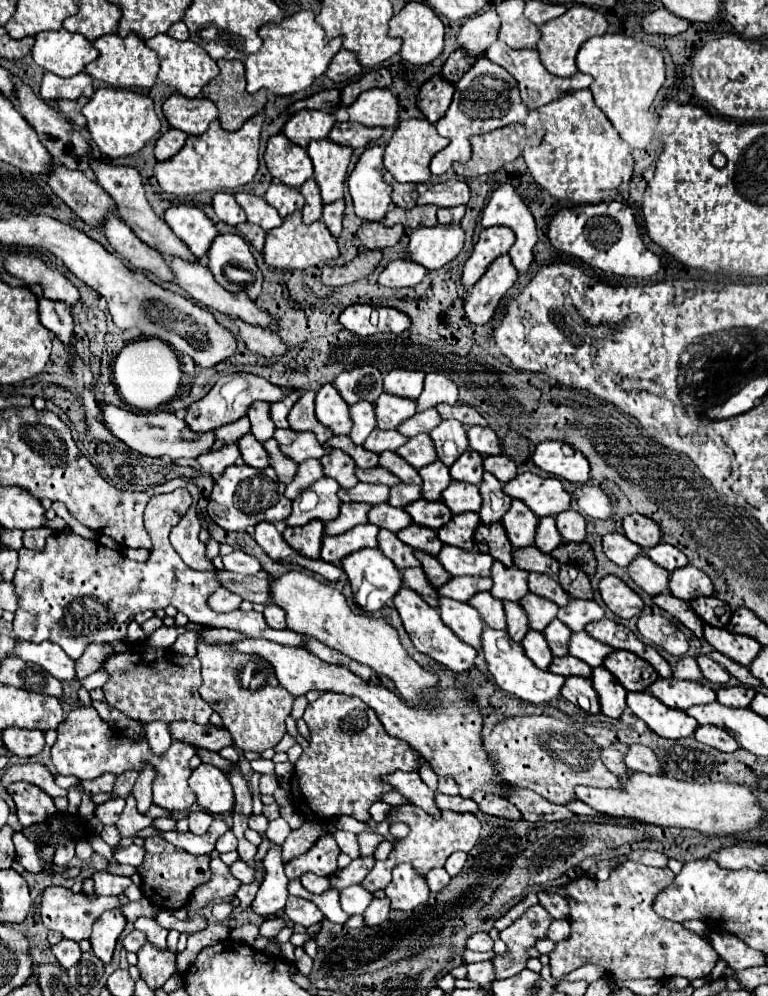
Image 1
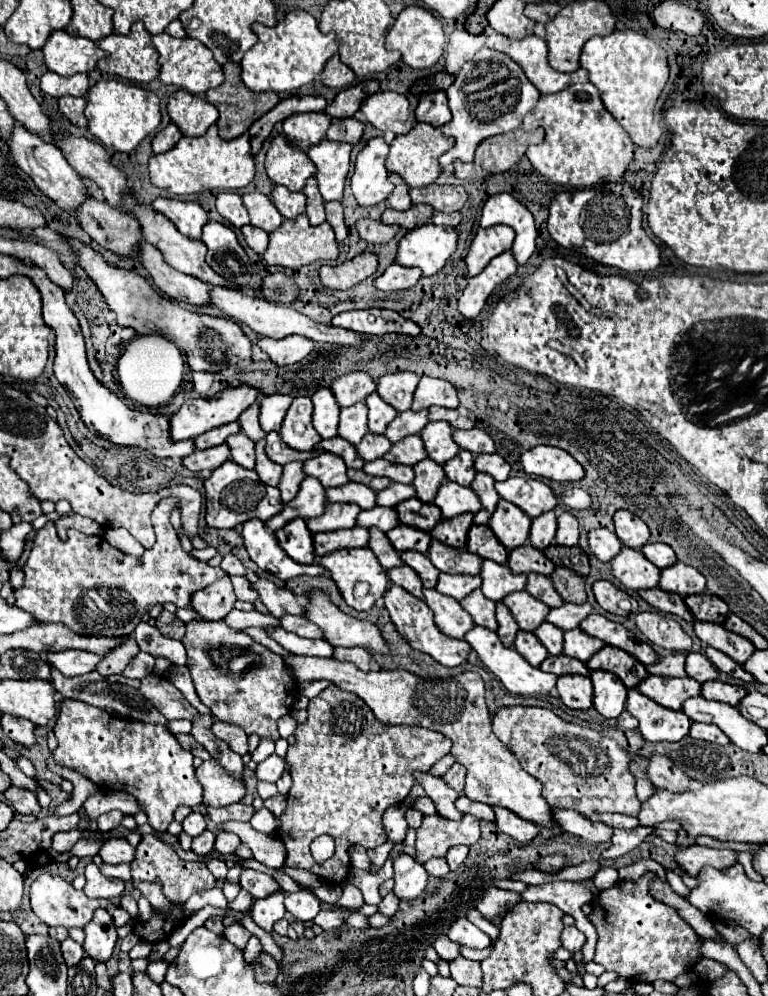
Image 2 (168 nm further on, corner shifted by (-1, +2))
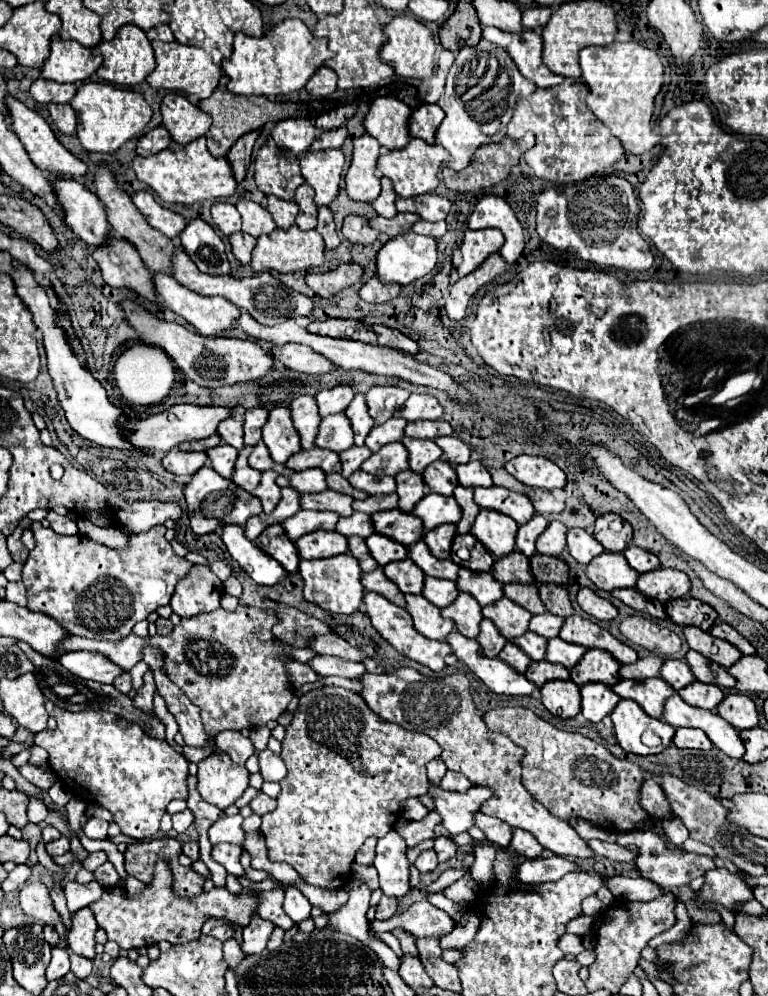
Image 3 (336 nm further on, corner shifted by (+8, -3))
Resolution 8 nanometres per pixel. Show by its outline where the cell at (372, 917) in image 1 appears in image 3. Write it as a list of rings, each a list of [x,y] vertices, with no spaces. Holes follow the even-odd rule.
[[[382,896],[378,908],[376,908],[376,918],[378,920],[388,920],[396,914],[396,908],[398,908],[398,900],[392,898],[392,896]]]

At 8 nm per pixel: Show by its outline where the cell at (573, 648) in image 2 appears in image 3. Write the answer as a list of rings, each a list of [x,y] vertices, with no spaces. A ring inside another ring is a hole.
[[[550,638],[546,648],[546,660],[552,664],[562,664],[564,668],[572,670],[574,664],[584,656],[584,652],[586,652],[584,646],[568,644],[562,638]]]

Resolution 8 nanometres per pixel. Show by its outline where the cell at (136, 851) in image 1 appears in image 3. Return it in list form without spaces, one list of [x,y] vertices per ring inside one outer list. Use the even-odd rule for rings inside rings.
[[[92,852],[92,854],[88,854],[88,856],[86,856],[86,860],[82,862],[82,866],[84,866],[86,870],[94,872],[94,870],[96,870],[98,866],[102,866],[106,860],[108,860],[108,858],[106,858],[106,854],[104,854],[104,852]]]

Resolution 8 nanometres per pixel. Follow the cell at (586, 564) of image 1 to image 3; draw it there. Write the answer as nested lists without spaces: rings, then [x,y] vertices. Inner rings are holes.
[[[534,554],[530,558],[530,570],[538,584],[566,584],[568,582],[568,566],[560,558]]]

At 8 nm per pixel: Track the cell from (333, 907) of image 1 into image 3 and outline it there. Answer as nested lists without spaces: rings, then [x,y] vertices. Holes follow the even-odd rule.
[[[428,900],[414,902],[404,914],[394,915],[386,921],[370,921],[370,924],[379,933],[391,932],[395,928],[401,927],[416,938],[422,938],[422,936],[438,938],[438,936],[450,934],[454,930],[454,920],[446,912],[434,908]]]

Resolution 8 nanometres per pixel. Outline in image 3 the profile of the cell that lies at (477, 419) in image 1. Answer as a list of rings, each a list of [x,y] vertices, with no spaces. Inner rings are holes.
[[[416,420],[408,422],[404,428],[404,436],[408,438],[428,438],[434,440],[438,436],[452,436],[454,430],[444,420]]]

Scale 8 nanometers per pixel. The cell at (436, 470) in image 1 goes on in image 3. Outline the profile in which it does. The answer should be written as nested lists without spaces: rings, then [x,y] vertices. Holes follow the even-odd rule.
[[[404,470],[400,474],[396,474],[396,494],[398,494],[398,508],[402,512],[410,512],[416,502],[424,496],[426,486],[420,474],[412,472],[412,470]]]

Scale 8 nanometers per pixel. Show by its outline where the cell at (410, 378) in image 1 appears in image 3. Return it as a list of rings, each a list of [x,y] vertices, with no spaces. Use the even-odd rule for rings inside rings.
[[[376,386],[366,394],[368,414],[374,418],[376,424],[384,424],[388,418],[394,416],[396,410],[402,408],[408,396],[410,392],[398,386]]]

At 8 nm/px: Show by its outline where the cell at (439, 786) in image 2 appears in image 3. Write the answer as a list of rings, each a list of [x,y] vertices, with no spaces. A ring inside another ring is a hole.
[[[430,786],[428,794],[434,798],[436,812],[442,816],[442,826],[450,834],[460,834],[472,828],[474,814],[480,812],[488,798],[492,798],[492,790],[486,786],[472,786],[464,794],[450,794],[440,786]]]

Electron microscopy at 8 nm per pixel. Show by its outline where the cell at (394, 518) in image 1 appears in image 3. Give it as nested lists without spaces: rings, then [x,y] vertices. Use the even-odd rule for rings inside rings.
[[[354,512],[348,518],[340,518],[336,524],[336,532],[342,536],[360,536],[360,538],[368,538],[374,530],[372,530],[372,522],[370,516],[362,514],[362,512]]]

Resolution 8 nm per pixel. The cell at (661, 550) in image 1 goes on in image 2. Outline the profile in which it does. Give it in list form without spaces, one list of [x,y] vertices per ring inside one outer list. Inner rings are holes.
[[[647,543],[643,549],[645,549],[645,557],[653,565],[657,565],[659,569],[665,569],[665,567],[677,563],[675,551],[669,545],[665,545],[665,543]]]

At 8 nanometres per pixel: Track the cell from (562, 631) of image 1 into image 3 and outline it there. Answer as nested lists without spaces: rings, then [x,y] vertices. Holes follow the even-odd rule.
[[[526,632],[522,634],[520,638],[514,638],[510,640],[514,642],[520,650],[524,650],[532,660],[544,660],[544,654],[546,654],[546,640],[534,632]]]

